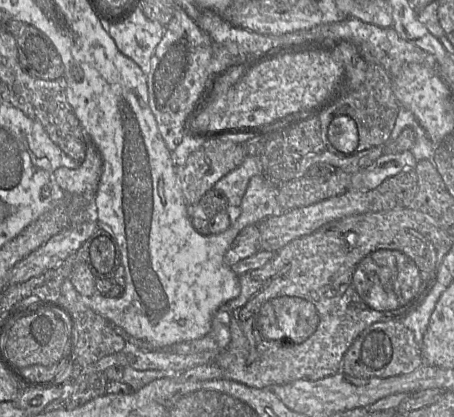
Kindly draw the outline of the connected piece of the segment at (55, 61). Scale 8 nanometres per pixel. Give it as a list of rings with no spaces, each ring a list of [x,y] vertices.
[[[25,26],[25,30],[17,37],[17,51],[22,70],[28,75],[43,80],[58,80],[64,73],[64,65],[51,40],[34,26]]]

